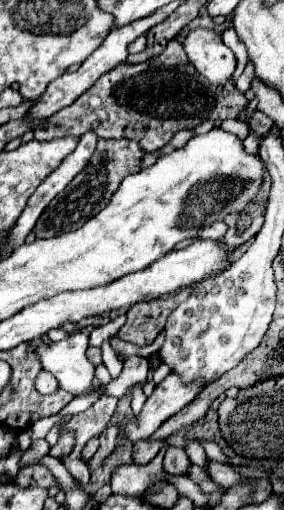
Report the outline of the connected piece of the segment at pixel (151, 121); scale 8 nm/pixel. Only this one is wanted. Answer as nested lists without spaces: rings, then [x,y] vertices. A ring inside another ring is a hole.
[[[172,39],[160,57],[154,57],[152,61],[140,65],[120,65],[102,75],[94,87],[76,99],[76,103],[64,107],[42,127],[34,129],[34,137],[40,141],[50,141],[54,137],[68,135],[82,137],[84,133],[94,131],[98,137],[106,139],[136,139],[144,151],[152,153],[164,147],[176,131],[194,129],[208,119],[236,119],[246,109],[246,105],[248,99],[236,89],[232,77],[224,85],[212,85],[210,93],[210,83],[196,73],[194,65],[186,57],[182,43]],[[94,97],[100,101],[96,103]]]

